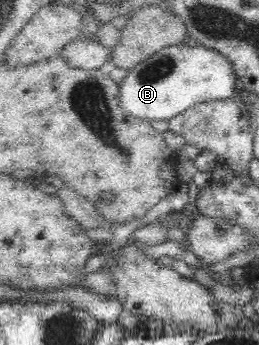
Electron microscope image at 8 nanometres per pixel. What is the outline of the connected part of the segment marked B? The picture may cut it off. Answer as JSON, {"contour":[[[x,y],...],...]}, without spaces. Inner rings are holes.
{"contour":[[[185,44],[171,45],[149,57],[138,67],[130,69],[128,77],[121,83],[122,107],[136,117],[147,117],[152,120],[170,120],[171,117],[186,109],[206,103],[207,101],[229,100],[241,89],[240,77],[234,70],[234,61],[216,49],[196,44],[195,47]]]}

